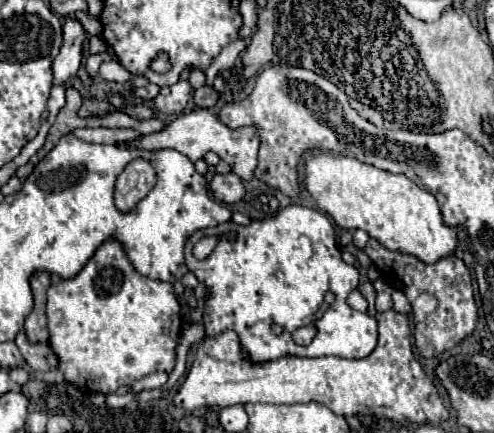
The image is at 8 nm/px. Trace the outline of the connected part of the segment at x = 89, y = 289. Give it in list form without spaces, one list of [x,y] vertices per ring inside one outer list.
[[[116,239],[104,241],[84,269],[58,285],[48,289],[48,329],[50,329],[50,347],[58,355],[60,371],[68,383],[74,383],[88,393],[114,393],[122,385],[130,385],[136,379],[142,379],[152,373],[170,373],[176,365],[176,345],[180,339],[180,303],[176,301],[174,287],[170,283],[154,281],[140,275],[130,263],[124,247]]]

